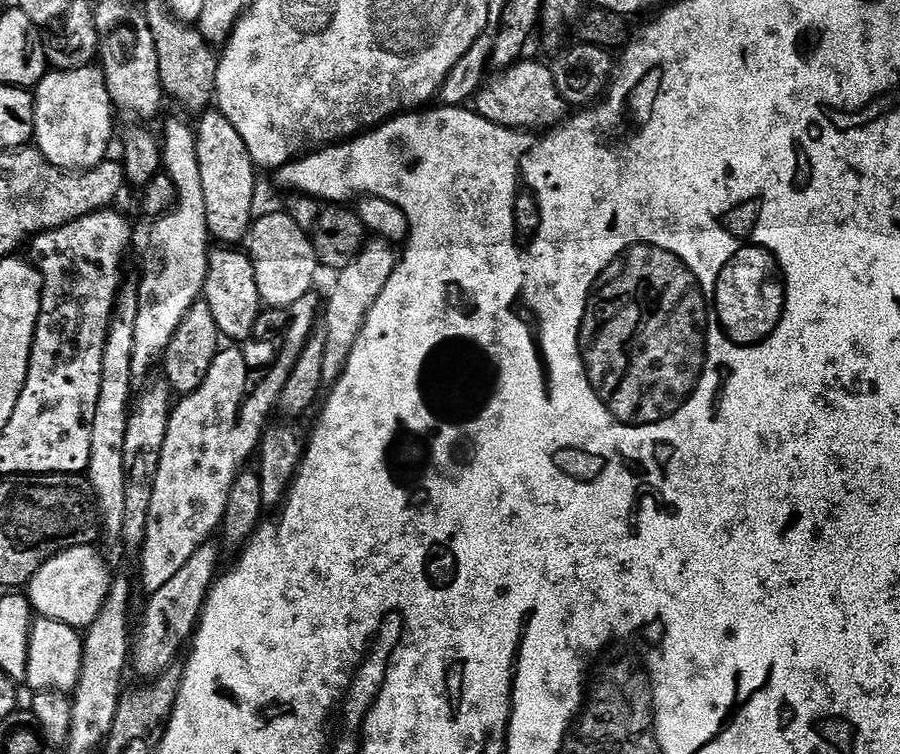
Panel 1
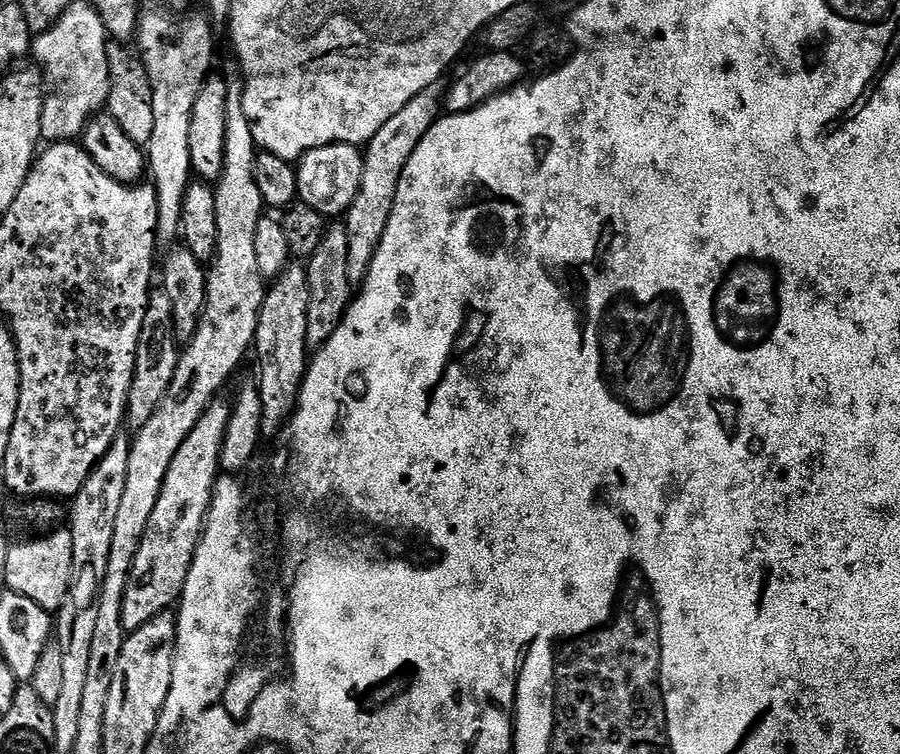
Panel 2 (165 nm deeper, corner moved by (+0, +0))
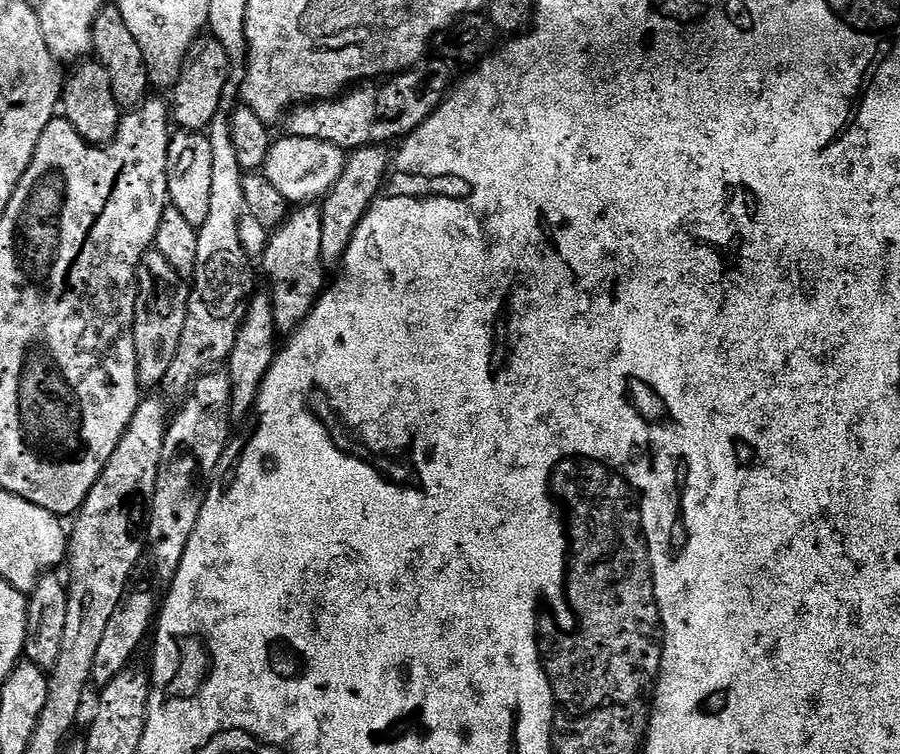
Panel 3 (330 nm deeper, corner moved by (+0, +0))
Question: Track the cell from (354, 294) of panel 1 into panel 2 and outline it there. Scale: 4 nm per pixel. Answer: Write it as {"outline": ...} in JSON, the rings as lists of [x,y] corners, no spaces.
{"outline":[[[433,86],[422,90],[363,149],[364,165],[362,166],[362,186],[346,213],[348,230],[348,253],[346,254],[346,271],[350,274],[350,282],[354,286],[363,285],[368,276],[370,266],[374,262],[374,254],[382,242],[382,234],[386,234],[386,226],[390,222],[392,207],[398,194],[398,182],[402,178],[402,170],[406,170],[406,162],[410,162],[410,154],[418,150],[418,142],[435,126],[442,115],[442,101],[445,89]]]}

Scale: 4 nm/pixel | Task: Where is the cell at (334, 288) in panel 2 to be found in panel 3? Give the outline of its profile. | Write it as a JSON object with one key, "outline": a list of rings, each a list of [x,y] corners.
{"outline":[[[371,144],[365,148],[353,148],[344,161],[342,178],[334,184],[324,197],[320,208],[322,214],[322,262],[325,266],[339,265],[344,259],[362,218],[380,195],[390,172],[390,152],[382,144]]]}

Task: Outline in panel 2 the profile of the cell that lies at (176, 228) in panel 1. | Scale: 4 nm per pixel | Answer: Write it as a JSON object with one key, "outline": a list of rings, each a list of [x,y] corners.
{"outline":[[[172,10],[155,11],[141,11],[138,41],[154,90],[154,134],[150,134],[150,142],[146,146],[146,168],[158,202],[156,239],[161,245],[168,246],[175,241],[172,239],[180,236],[182,202],[194,180],[190,162],[190,114],[194,112],[194,98],[198,98],[198,90],[202,90],[213,71],[214,29],[204,14],[184,16],[188,14],[177,14]]]}

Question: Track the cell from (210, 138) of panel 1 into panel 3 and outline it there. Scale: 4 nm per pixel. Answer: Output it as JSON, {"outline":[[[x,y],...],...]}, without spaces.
{"outline":[[[205,34],[192,43],[184,69],[170,92],[170,116],[175,123],[176,120],[180,123],[179,127],[183,131],[204,132],[212,127],[233,67],[232,59],[226,50],[222,50],[222,42],[215,40],[211,34]]]}

